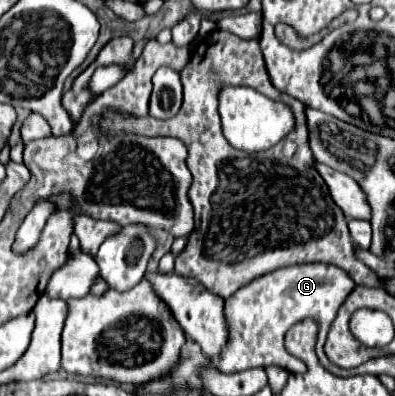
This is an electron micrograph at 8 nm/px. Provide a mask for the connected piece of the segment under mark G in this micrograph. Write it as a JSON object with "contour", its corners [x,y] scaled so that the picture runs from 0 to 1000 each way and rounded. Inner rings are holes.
{"contour":[[[747,667],[706,677],[686,692],[656,697],[651,707],[605,727],[570,758],[575,808],[575,864],[554,899],[559,939],[610,939],[651,924],[711,924],[727,939],[767,939],[772,914],[727,889],[722,843],[737,823],[762,808],[803,808],[808,838],[828,838],[858,773],[878,742],[899,727],[899,712],[843,667]]]}

